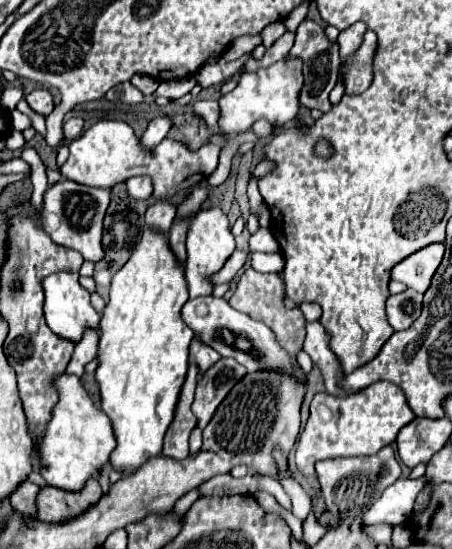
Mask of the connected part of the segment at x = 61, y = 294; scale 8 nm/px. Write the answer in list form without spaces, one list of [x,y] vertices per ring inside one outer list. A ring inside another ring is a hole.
[[[59,270],[43,278],[43,290],[45,290],[45,320],[47,326],[61,338],[77,342],[87,326],[97,328],[99,326],[99,314],[89,302],[89,292],[79,284],[79,272],[71,270]]]

